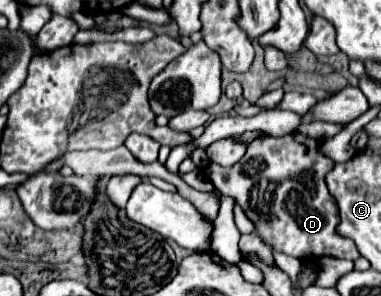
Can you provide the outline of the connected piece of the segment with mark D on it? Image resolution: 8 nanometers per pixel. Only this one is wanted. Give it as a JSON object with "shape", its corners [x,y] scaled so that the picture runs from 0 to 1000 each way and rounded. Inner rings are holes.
{"shape":[[[785,446],[738,466],[685,466],[648,493],[643,527],[606,568],[549,554],[533,588],[559,628],[627,682],[638,716],[669,757],[669,784],[722,851],[748,851],[785,878],[874,865],[932,878],[942,865],[927,811],[885,791],[885,689],[858,642],[853,595],[879,547],[837,507],[843,473]],[[717,588],[717,622],[711,622]]]}

